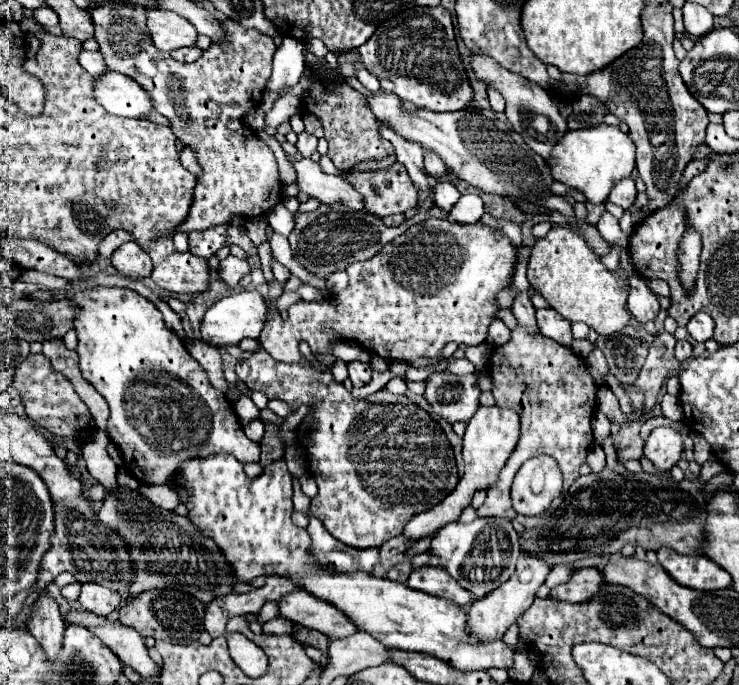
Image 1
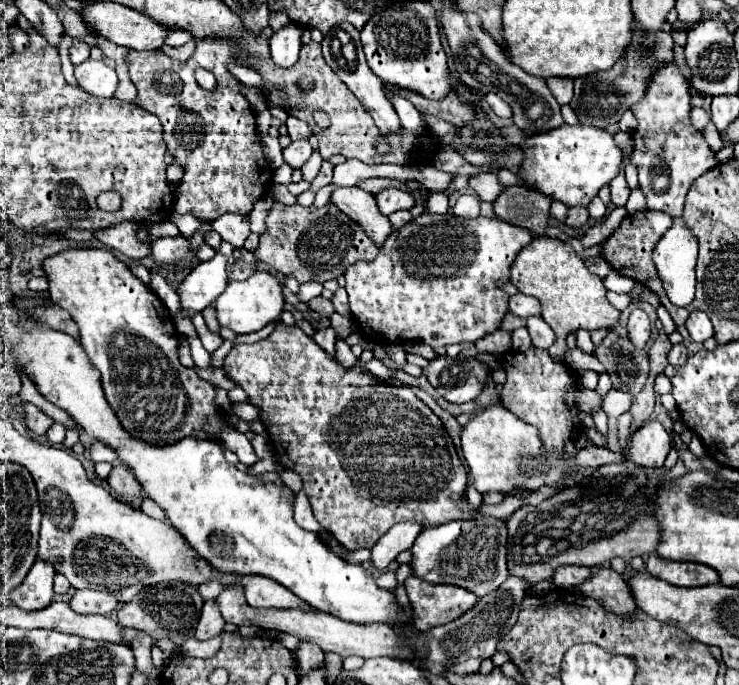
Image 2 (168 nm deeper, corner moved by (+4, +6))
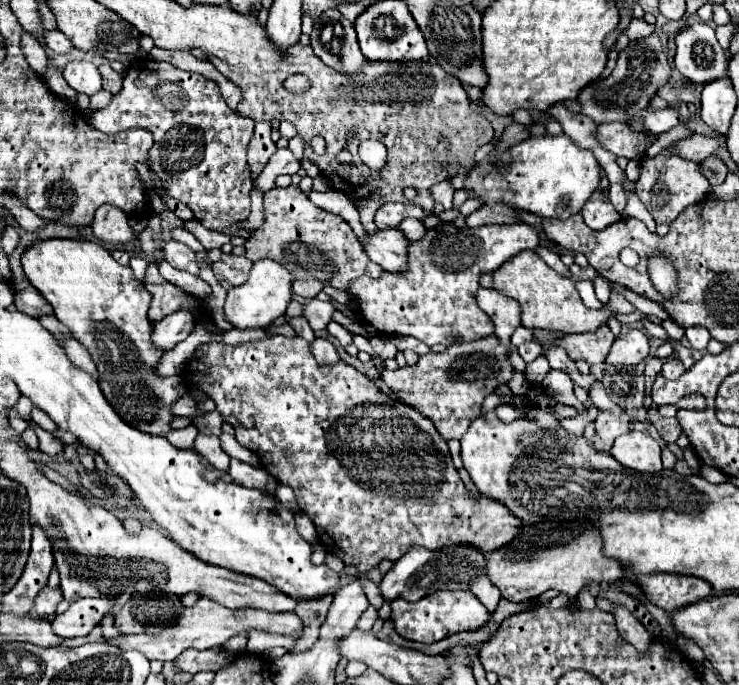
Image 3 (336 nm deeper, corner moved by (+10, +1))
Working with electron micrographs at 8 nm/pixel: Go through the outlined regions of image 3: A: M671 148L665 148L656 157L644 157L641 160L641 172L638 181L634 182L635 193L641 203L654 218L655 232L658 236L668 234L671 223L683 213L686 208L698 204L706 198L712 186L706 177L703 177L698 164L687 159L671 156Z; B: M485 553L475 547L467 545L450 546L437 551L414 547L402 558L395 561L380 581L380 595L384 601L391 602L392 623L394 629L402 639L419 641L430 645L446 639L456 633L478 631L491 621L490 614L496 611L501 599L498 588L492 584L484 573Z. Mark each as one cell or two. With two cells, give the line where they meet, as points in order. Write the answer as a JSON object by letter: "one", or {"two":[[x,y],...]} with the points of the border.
{"A":"one","B":{"two":[[391,602],[396,598],[414,601],[440,589],[463,589],[469,590],[490,613]]}}

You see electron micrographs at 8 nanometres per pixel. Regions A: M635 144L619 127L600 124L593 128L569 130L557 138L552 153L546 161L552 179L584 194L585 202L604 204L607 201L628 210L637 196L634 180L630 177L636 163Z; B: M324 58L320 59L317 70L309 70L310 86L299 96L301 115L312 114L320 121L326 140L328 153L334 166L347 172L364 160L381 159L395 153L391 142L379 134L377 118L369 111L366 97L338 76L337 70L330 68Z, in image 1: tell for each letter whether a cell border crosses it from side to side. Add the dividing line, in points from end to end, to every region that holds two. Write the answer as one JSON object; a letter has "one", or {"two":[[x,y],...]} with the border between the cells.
{"A":{"two":[[629,177],[620,179],[611,188],[606,198],[607,200]]},"B":"one"}

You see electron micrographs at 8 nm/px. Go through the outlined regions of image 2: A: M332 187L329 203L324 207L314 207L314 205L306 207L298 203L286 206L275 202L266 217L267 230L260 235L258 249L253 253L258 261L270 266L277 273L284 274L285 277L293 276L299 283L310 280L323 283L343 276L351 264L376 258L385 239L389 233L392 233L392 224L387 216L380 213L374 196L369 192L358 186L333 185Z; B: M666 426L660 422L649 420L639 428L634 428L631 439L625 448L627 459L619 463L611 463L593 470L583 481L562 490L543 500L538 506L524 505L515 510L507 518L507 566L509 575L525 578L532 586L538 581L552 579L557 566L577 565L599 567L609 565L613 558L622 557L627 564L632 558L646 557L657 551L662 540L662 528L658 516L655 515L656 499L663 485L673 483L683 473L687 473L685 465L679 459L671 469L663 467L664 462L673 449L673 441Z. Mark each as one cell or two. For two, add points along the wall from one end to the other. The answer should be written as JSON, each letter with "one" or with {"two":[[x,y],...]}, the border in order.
{"A":{"two":[[329,203],[333,203],[356,221],[379,247]]},"B":{"two":[[627,459],[646,467],[662,467]]}}

